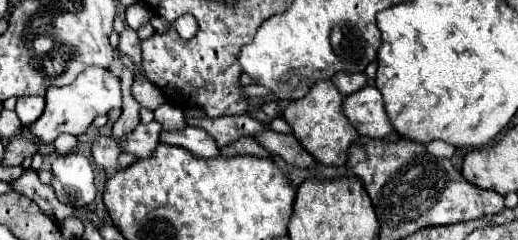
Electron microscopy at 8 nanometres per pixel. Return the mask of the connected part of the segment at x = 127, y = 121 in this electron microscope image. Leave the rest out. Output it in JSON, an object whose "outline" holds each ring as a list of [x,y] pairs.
{"outline":[[[122,67],[121,90],[122,90],[122,113],[121,117],[113,125],[113,137],[115,139],[125,139],[129,131],[133,131],[139,125],[139,103],[131,95],[133,75],[129,69]]]}

